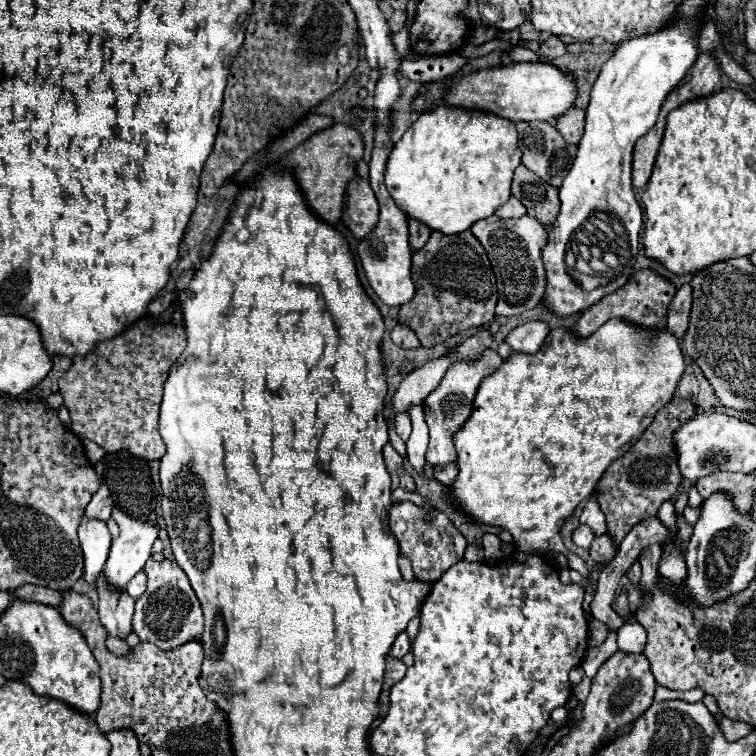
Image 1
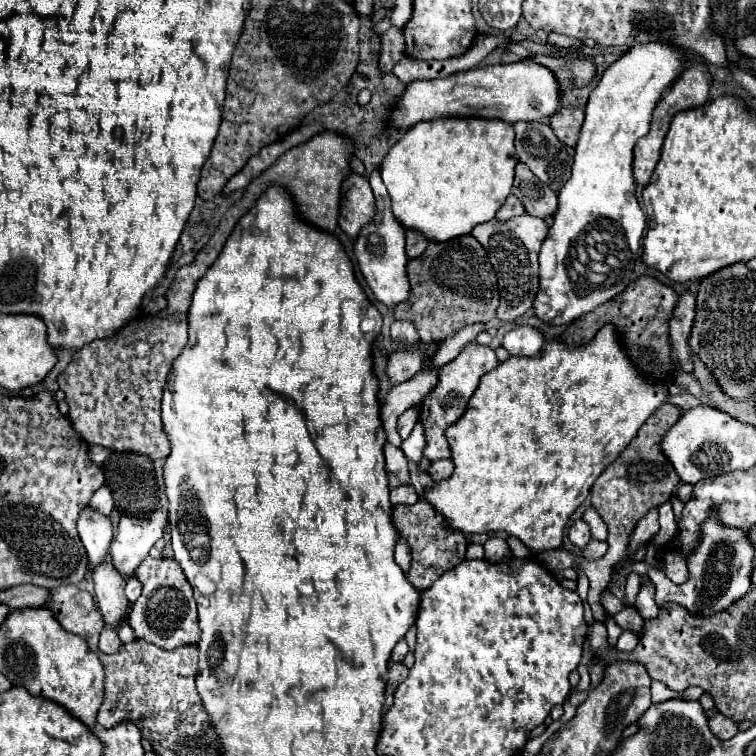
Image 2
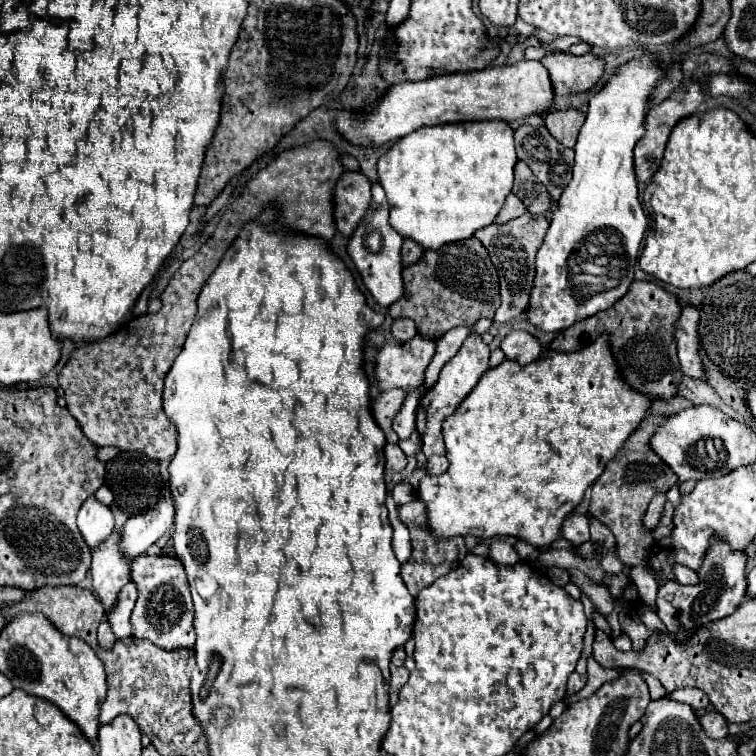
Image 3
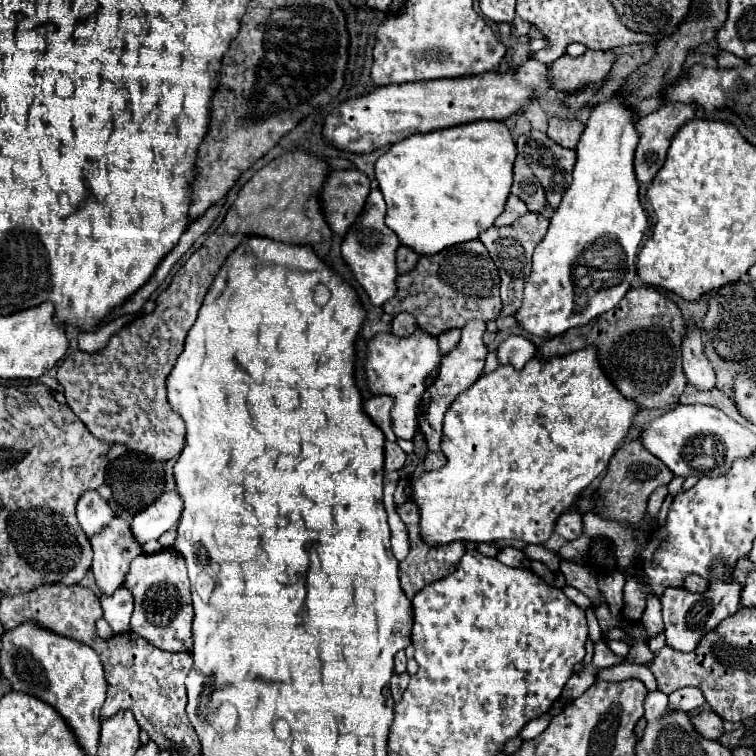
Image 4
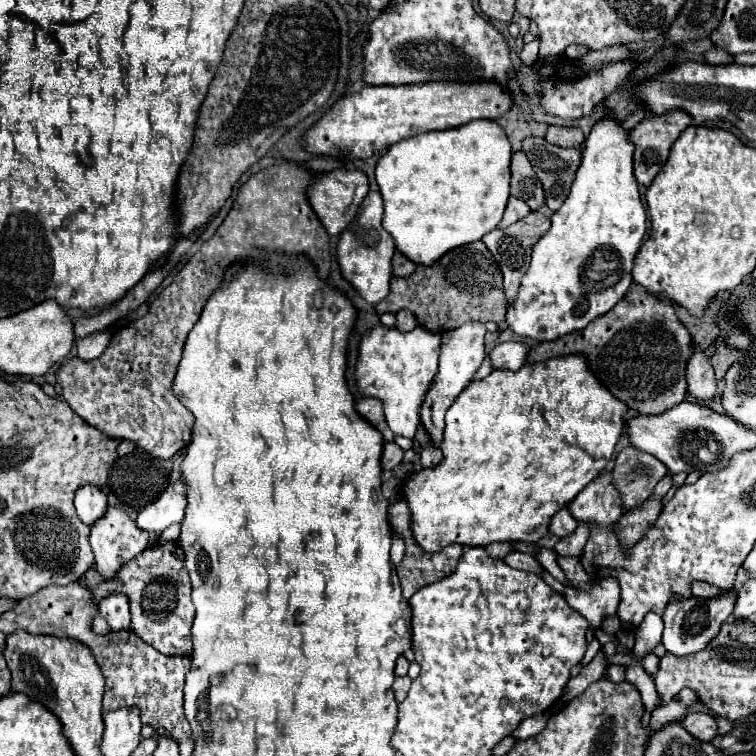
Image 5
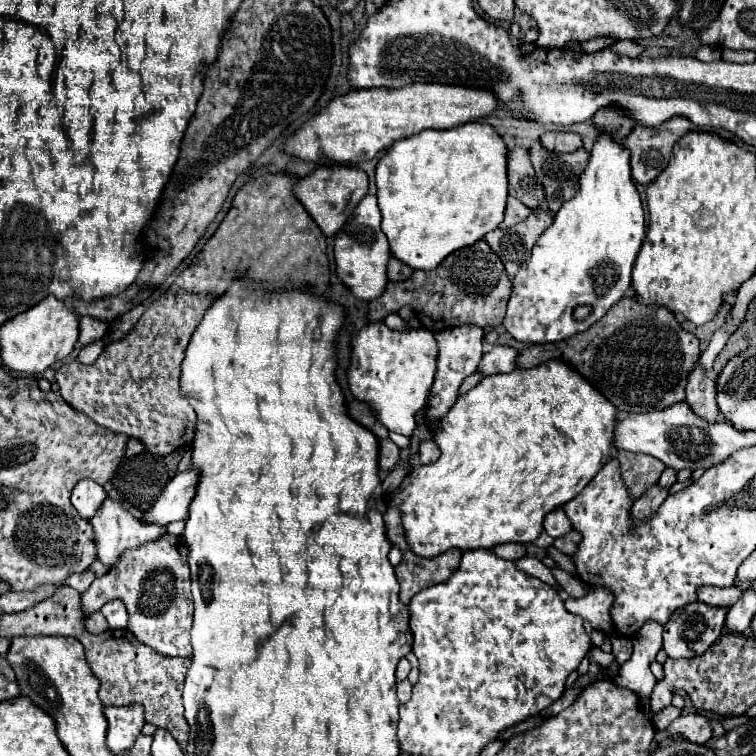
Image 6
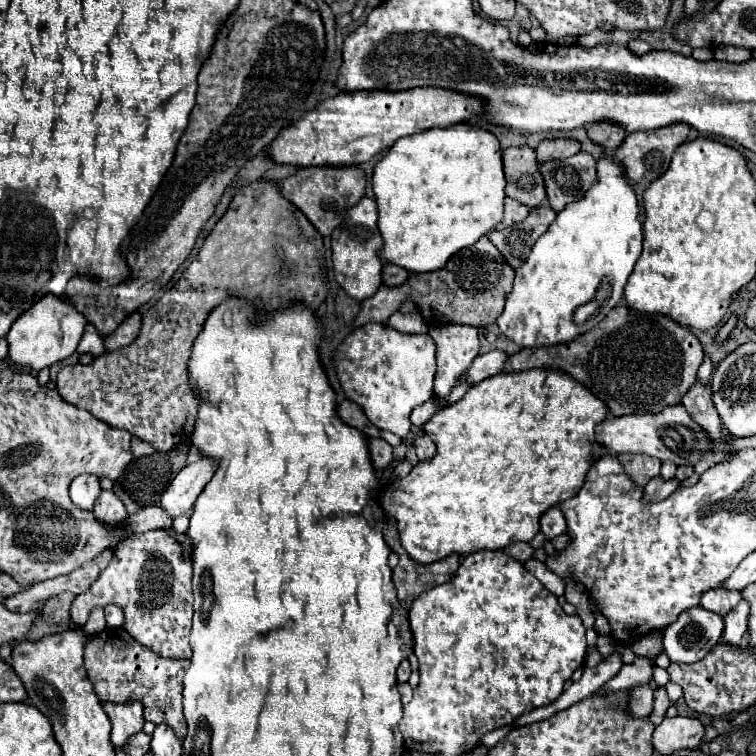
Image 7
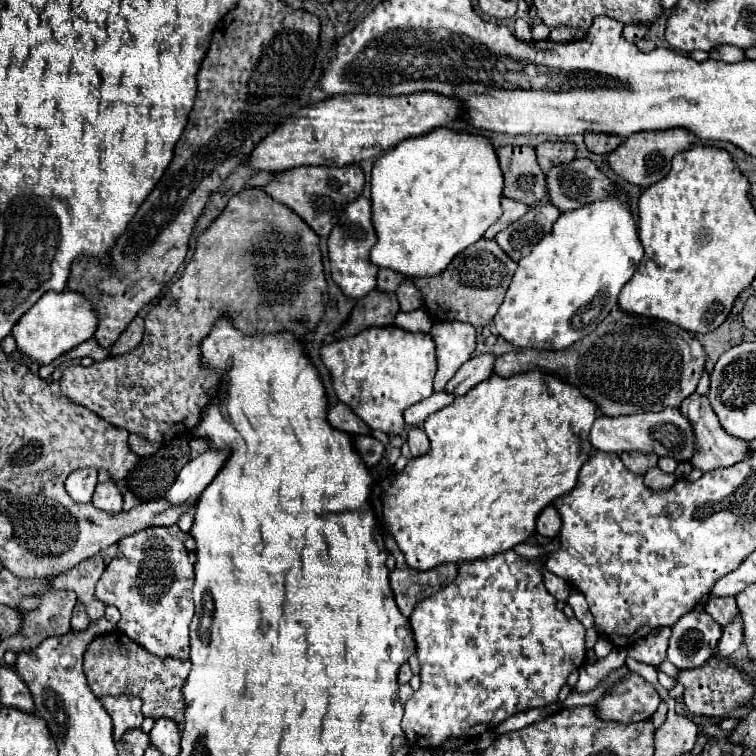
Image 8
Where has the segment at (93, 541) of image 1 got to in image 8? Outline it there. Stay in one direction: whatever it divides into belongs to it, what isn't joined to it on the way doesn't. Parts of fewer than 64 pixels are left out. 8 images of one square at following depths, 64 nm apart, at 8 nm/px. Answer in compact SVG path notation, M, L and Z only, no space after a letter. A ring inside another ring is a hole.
M84 468L78 472L72 472L66 480L66 490L70 494L70 498L78 504L88 504L92 502L92 494L96 490L96 472L94 468Z

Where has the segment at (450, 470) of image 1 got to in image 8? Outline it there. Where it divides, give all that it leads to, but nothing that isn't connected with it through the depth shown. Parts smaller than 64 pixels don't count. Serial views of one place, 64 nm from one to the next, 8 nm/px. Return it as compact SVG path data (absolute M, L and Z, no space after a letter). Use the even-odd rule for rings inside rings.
M412 428L412 430L408 430L408 446L410 446L412 456L418 458L418 456L428 454L428 450L430 450L430 440L428 440L428 436L424 434L424 430Z

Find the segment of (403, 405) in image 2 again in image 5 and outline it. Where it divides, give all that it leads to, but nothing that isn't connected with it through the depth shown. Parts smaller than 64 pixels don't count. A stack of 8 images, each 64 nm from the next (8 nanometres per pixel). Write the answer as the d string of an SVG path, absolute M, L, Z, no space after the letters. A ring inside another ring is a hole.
M364 398L356 402L356 410L362 418L366 418L374 428L378 428L384 436L386 442L394 440L394 432L390 430L390 426L384 420L384 404L378 398Z

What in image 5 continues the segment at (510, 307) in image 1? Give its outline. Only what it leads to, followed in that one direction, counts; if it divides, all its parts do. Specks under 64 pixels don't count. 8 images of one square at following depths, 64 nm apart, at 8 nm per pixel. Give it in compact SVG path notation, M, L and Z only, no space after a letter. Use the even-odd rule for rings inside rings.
M530 212L524 220L518 220L516 224L508 226L508 228L494 228L492 232L488 232L482 242L490 248L492 256L496 258L502 276L504 276L504 296L508 298L508 304L514 304L514 300L518 298L518 288L520 288L520 280L526 274L526 270L530 268L530 254L532 254L532 246L548 232L550 228L550 220L542 214L542 212Z

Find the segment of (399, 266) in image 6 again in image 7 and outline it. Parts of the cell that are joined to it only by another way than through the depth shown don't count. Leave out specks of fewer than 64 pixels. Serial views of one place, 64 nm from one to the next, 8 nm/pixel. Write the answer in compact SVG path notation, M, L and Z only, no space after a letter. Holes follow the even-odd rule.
M386 264L384 266L384 284L388 284L388 286L398 286L398 284L404 284L406 280L408 280L408 276L410 276L410 272L408 270L404 270L404 268L398 268L396 264Z

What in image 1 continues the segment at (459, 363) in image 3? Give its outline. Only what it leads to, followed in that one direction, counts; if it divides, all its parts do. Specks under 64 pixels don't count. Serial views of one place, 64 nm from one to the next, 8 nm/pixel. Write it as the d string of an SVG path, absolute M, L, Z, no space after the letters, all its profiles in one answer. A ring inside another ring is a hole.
M486 350L482 360L476 364L454 364L448 374L444 376L444 380L440 382L440 386L430 392L426 396L426 424L430 428L430 444L428 444L428 452L426 452L426 462L432 466L446 466L446 464L454 464L456 458L456 446L454 446L454 434L464 426L464 422L470 418L472 414L472 402L474 396L478 392L480 382L492 374L494 370L498 370L502 366L502 358L496 350Z

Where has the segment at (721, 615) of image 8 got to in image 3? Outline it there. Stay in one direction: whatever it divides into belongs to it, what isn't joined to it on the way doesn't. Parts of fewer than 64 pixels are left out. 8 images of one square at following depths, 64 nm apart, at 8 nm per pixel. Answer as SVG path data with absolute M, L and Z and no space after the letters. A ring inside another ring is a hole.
M674 564L672 572L674 572L674 578L676 578L678 584L696 584L698 582L696 572L690 570L690 568L686 568L684 564Z

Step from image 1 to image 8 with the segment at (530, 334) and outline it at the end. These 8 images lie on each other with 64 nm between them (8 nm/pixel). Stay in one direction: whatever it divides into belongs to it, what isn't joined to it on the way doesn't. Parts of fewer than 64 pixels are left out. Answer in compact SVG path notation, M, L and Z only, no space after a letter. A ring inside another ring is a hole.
M482 354L468 360L454 376L454 380L450 380L450 388L446 388L446 392L452 392L456 396L466 394L470 388L474 388L476 384L494 374L494 362L496 362L494 354Z

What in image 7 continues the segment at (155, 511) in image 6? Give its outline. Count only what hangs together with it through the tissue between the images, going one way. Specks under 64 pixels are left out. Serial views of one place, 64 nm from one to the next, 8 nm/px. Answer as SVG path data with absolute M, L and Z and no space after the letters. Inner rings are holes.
M198 460L194 464L188 464L182 468L176 478L168 484L168 488L162 494L160 508L170 516L178 518L182 514L190 514L196 498L200 496L206 482L212 478L214 462L210 460Z

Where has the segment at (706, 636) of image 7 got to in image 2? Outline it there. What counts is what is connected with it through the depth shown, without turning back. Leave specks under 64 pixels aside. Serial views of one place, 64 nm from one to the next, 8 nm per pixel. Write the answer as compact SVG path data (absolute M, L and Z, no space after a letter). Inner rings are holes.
M712 510L702 522L702 534L696 544L696 548L686 556L688 562L688 580L684 584L674 584L670 582L660 568L652 568L644 561L634 562L630 566L618 568L618 573L627 577L631 572L639 575L648 574L650 580L656 586L656 604L670 604L676 602L684 606L686 610L700 614L700 616L710 616L710 612L720 612L722 608L728 608L738 596L744 596L746 590L752 588L750 572L754 568L754 544L750 542L750 534L744 532L742 528L728 526L718 518L718 510Z

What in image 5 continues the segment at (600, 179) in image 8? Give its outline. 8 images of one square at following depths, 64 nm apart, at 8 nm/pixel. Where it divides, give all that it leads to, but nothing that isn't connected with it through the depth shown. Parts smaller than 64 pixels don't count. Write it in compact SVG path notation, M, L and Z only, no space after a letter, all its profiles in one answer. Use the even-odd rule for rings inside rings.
M528 136L522 140L522 152L528 156L536 176L544 186L548 208L556 212L574 182L574 172L580 164L580 150L560 148L546 142L546 138Z

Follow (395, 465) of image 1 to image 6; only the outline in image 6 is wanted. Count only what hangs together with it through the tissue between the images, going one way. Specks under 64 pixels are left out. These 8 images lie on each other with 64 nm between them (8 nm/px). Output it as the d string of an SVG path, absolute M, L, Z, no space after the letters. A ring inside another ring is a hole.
M380 440L380 468L390 470L400 458L400 448L392 440Z

